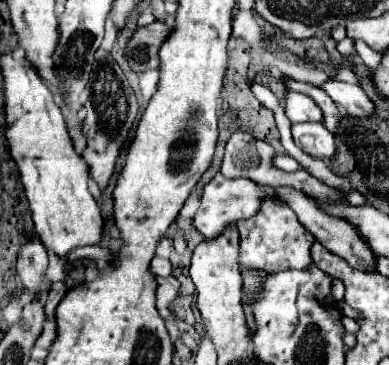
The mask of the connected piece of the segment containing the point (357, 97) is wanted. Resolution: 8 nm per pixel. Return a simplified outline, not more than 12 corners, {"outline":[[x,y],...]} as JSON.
{"outline":[[329,78],[321,90],[347,114],[367,116],[371,100],[357,84]]}

